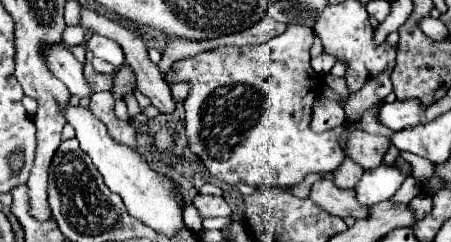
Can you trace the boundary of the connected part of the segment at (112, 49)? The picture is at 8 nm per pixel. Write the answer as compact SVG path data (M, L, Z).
M93 35L93 37L87 41L87 47L93 51L95 57L101 57L101 59L113 63L115 67L119 67L119 65L125 61L121 45L117 45L115 41L111 41L111 39L103 37L103 35Z

